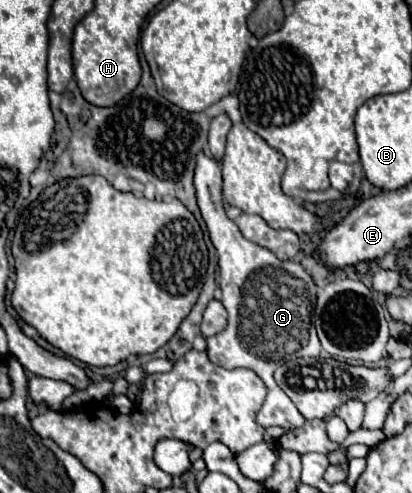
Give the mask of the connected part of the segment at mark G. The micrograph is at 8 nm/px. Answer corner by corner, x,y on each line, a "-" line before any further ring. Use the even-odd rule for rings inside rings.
206,152
196,154
194,188
200,214
218,254
222,304
228,312
228,326
222,332
206,338
208,358
212,364
226,370
248,368
260,376
268,388
266,400
256,414
256,422
260,426
280,426
284,430
302,426
306,420
300,416
290,398
280,390
280,386
276,386
272,374
276,366
286,360
302,356
316,358
322,350
316,328
310,320
312,304
316,298
316,284
298,262
278,260
268,248
262,248
240,234
238,226
226,216
222,206
224,200
220,162

